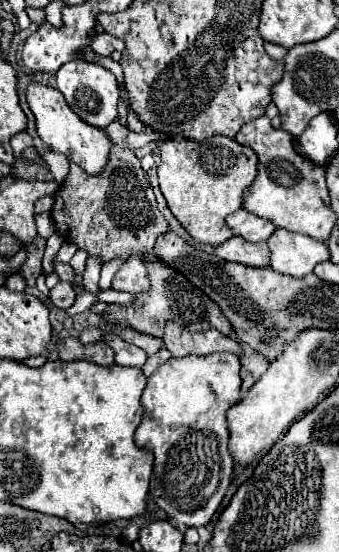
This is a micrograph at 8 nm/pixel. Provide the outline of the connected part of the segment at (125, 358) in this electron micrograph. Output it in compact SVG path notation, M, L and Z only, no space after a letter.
M107 332L107 334L105 334L105 344L113 348L113 352L115 352L115 362L117 362L117 364L143 368L143 364L145 364L145 360L147 360L147 354L145 354L141 348L137 348L137 346L133 346L133 344L125 342L125 340L121 340L121 336L117 336L115 332Z

